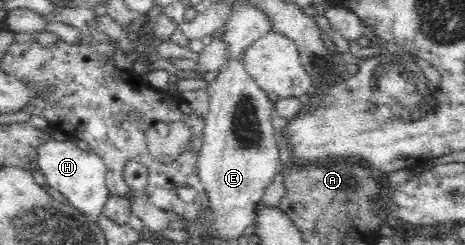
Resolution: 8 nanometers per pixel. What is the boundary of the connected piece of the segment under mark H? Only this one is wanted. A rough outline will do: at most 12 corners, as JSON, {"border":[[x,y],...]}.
{"border":[[59,135],[41,144],[47,185],[96,218],[110,194],[97,153]]}

